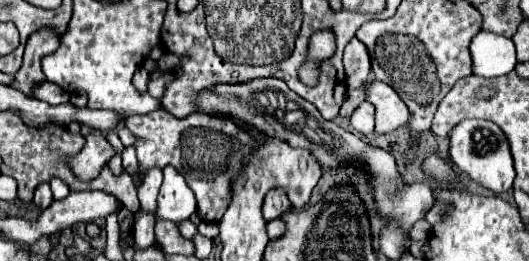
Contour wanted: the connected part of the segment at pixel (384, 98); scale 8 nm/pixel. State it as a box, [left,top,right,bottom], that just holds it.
[368,80,410,134]

